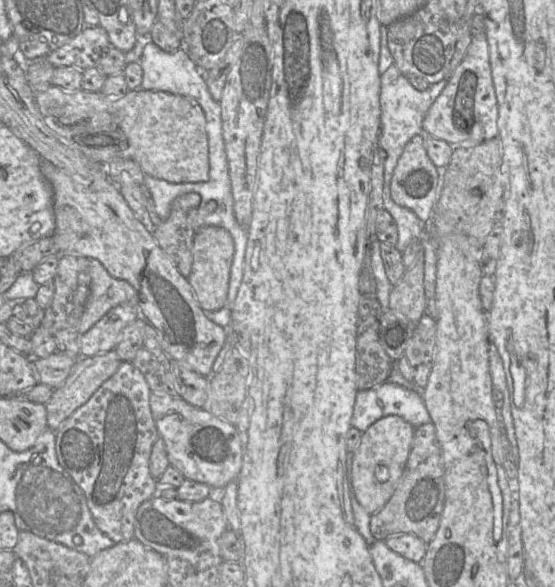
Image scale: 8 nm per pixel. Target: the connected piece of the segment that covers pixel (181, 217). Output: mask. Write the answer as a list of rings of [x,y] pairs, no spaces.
[[[190,192],[177,197],[169,217],[152,234],[160,248],[170,257],[179,272],[188,279],[192,263],[192,247],[196,230],[188,220],[190,210],[200,206],[201,196]]]

